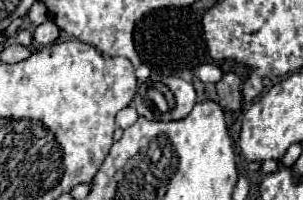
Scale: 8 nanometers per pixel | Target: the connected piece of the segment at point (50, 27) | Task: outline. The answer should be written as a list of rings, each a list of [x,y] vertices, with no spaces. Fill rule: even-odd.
[[[49,19],[45,23],[41,23],[35,31],[33,31],[33,43],[35,45],[49,45],[55,43],[59,37],[59,27]]]

